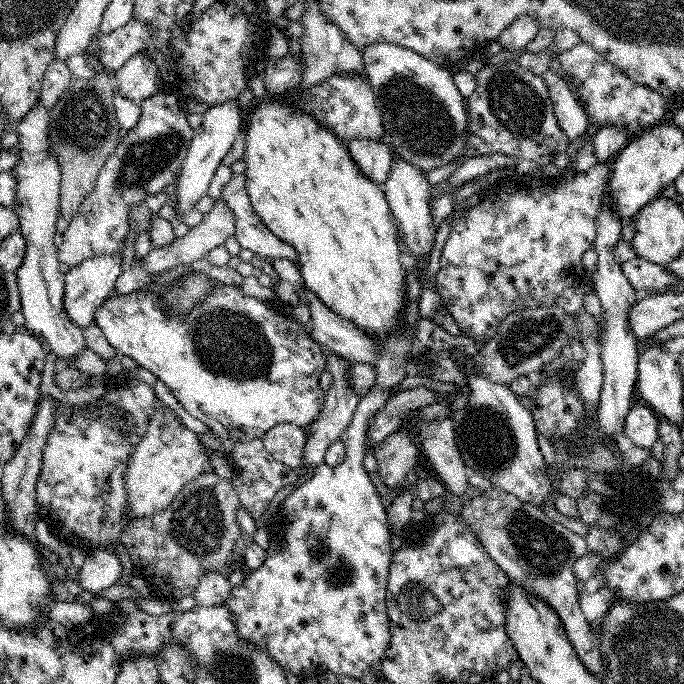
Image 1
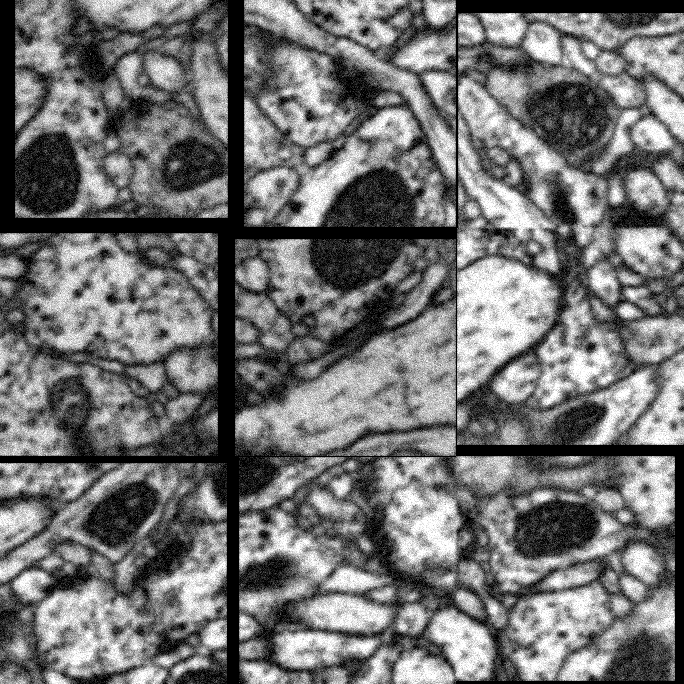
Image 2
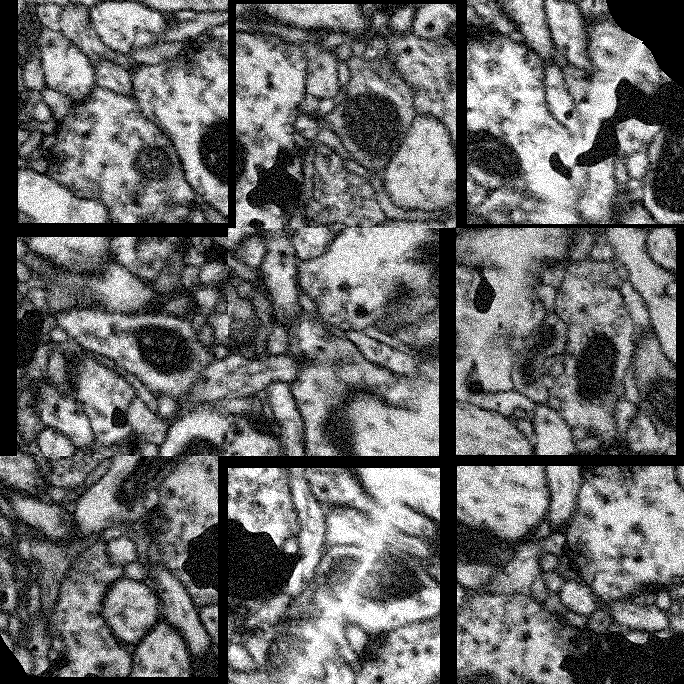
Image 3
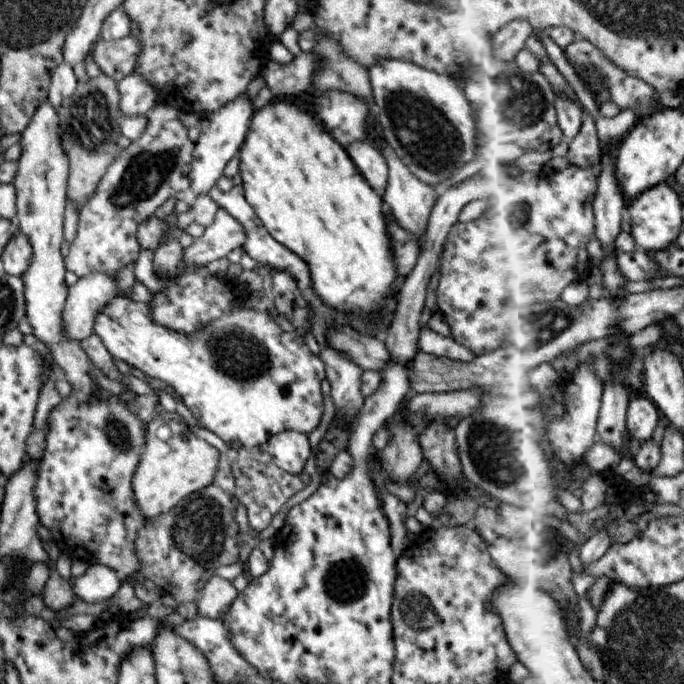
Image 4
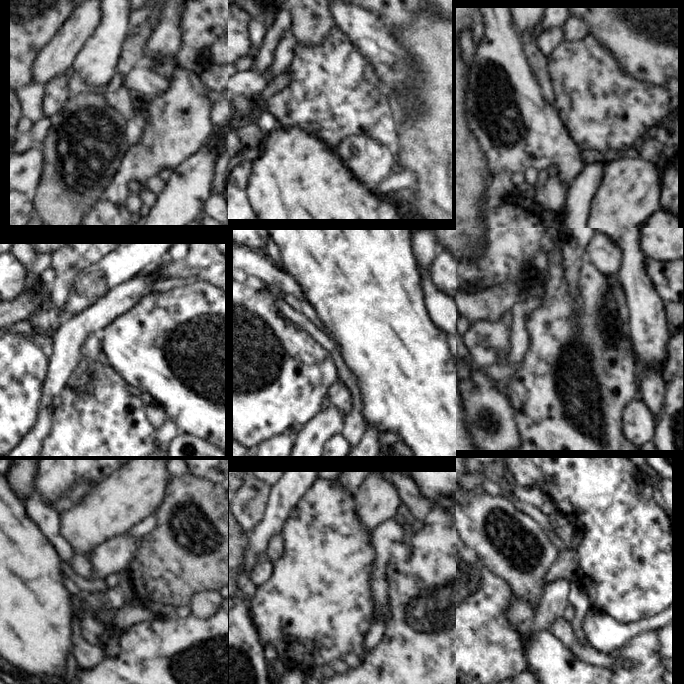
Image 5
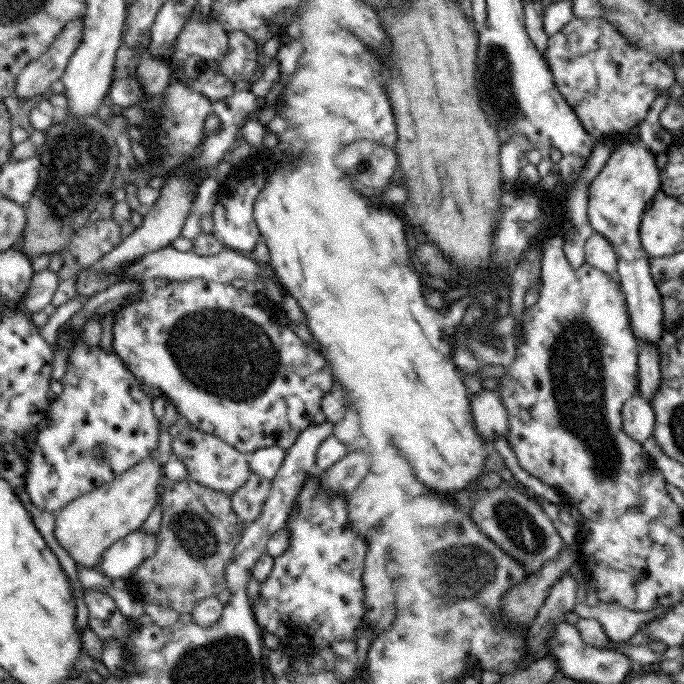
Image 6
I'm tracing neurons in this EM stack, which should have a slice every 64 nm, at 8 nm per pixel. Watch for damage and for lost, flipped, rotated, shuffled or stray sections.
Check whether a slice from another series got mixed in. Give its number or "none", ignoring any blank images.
none

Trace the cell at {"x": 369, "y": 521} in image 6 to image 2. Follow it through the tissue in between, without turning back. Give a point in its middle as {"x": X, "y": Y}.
{"x": 196, "y": 372}

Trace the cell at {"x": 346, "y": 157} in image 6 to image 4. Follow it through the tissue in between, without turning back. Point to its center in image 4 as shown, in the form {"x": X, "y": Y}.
{"x": 371, "y": 160}

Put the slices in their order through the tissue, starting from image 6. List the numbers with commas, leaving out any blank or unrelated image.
6, 5, 2, 1, 4, 3

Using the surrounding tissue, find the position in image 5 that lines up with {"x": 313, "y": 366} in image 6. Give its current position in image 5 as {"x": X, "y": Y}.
{"x": 317, "y": 359}

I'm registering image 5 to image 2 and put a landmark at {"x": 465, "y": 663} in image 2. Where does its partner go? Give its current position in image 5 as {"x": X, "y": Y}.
{"x": 644, "y": 182}

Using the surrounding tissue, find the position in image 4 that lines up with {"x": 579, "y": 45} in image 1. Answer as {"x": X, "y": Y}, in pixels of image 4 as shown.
{"x": 578, "y": 37}

